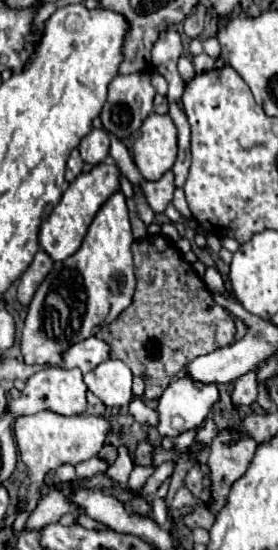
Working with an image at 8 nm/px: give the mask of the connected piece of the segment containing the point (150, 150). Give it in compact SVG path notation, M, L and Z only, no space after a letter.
M149 113L133 143L133 161L147 181L157 181L177 157L177 129L169 115Z

